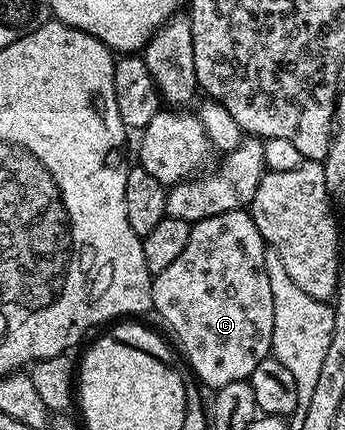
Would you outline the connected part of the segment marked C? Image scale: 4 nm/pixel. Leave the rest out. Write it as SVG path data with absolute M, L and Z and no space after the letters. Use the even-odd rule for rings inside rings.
M246 208L225 211L223 214L215 214L212 217L203 217L191 225L191 233L187 237L185 247L165 271L154 274L151 283L151 304L154 312L159 312L163 316L163 321L175 332L175 337L179 340L179 345L183 348L183 353L187 356L187 361L191 364L191 369L196 378L204 386L211 385L212 390L221 388L225 383L237 383L250 378L251 372L271 353L271 336L273 335L273 291L269 287L269 275L265 267L265 255L268 246L263 240L263 236L257 231L257 223L252 219L250 212Z

